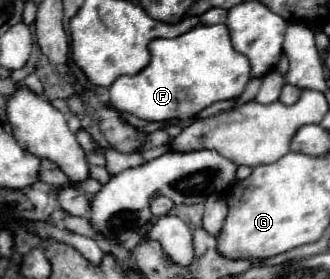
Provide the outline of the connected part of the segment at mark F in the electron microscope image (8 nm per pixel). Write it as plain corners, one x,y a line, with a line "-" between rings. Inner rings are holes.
225,24
195,26
177,38
151,40
149,52
149,66
135,76
119,76
109,88
109,102
113,108
149,122
187,122
213,102
237,98
251,82
249,58
233,50

